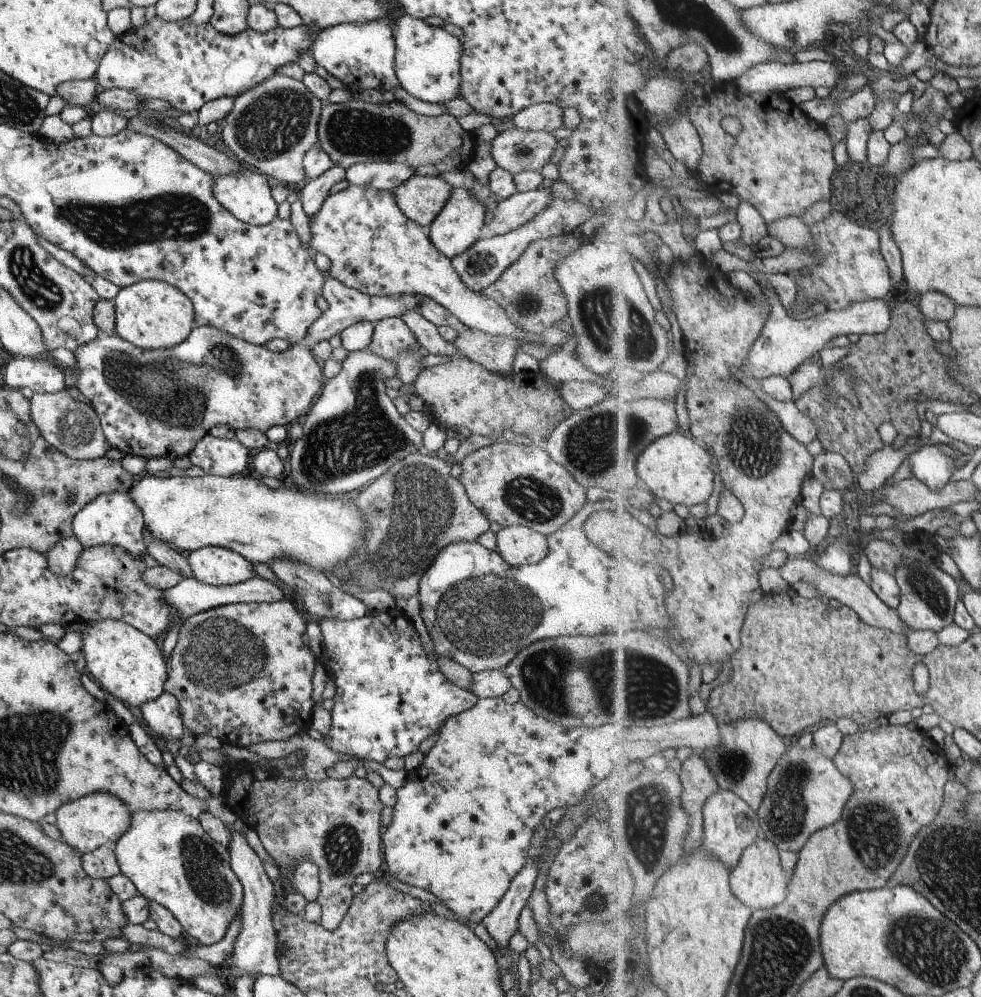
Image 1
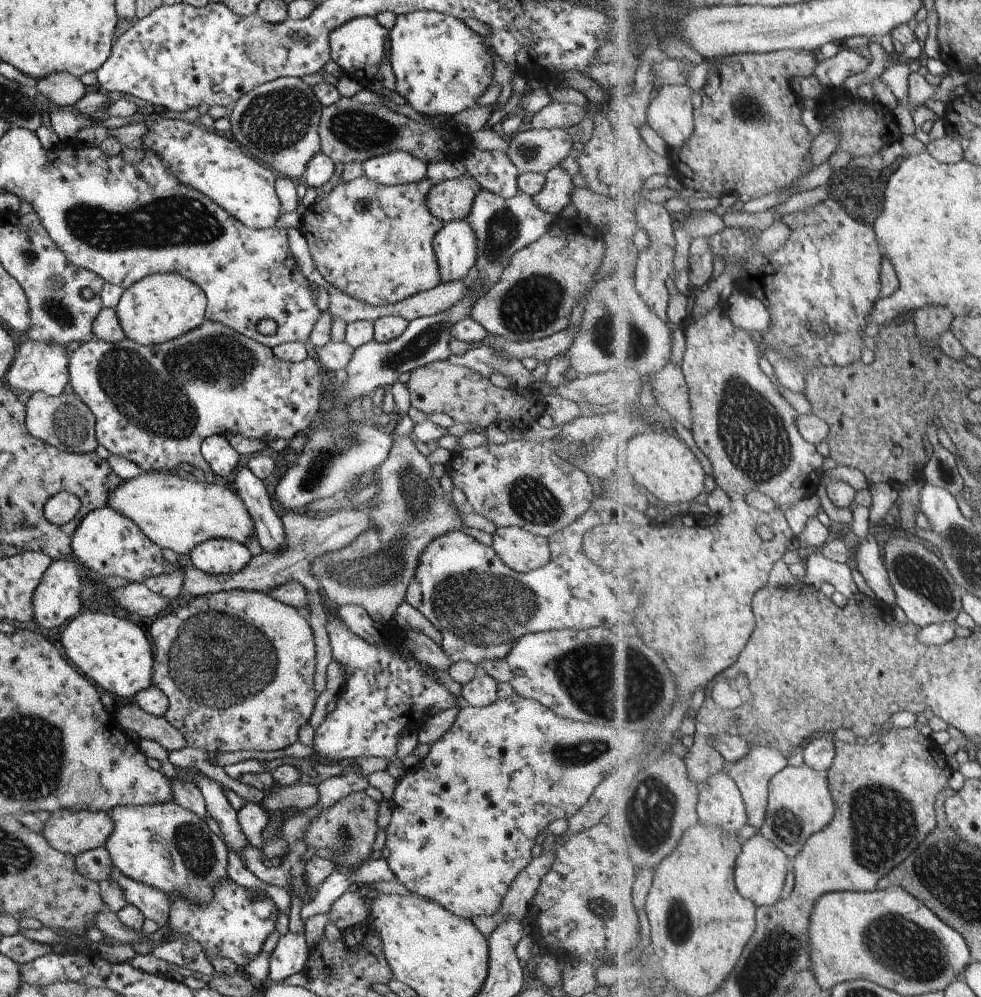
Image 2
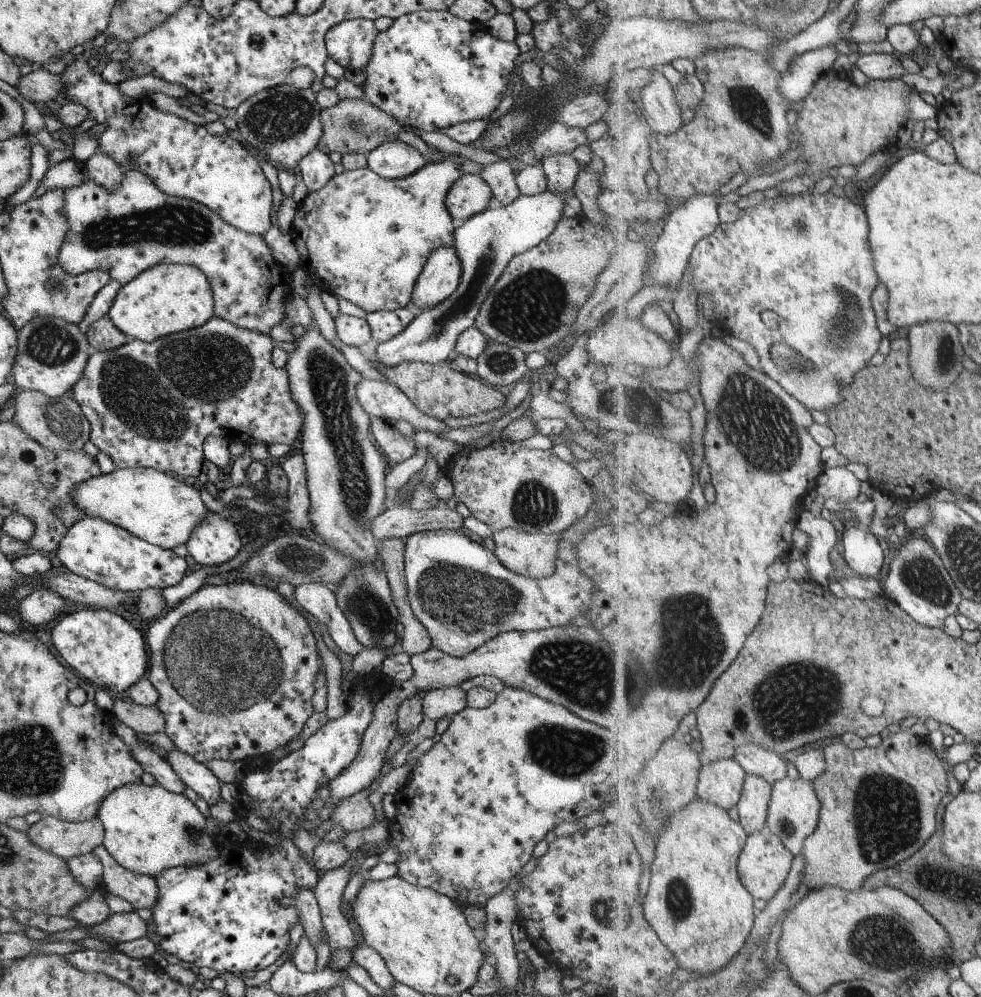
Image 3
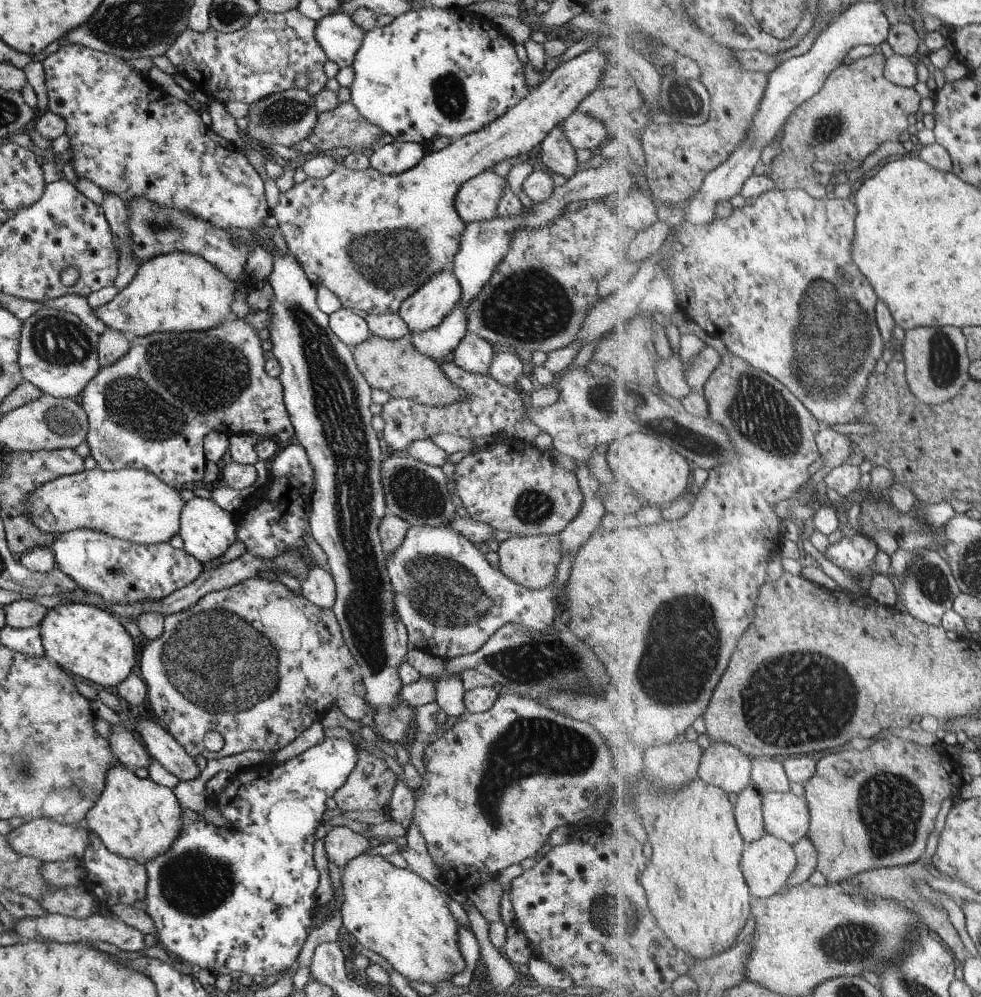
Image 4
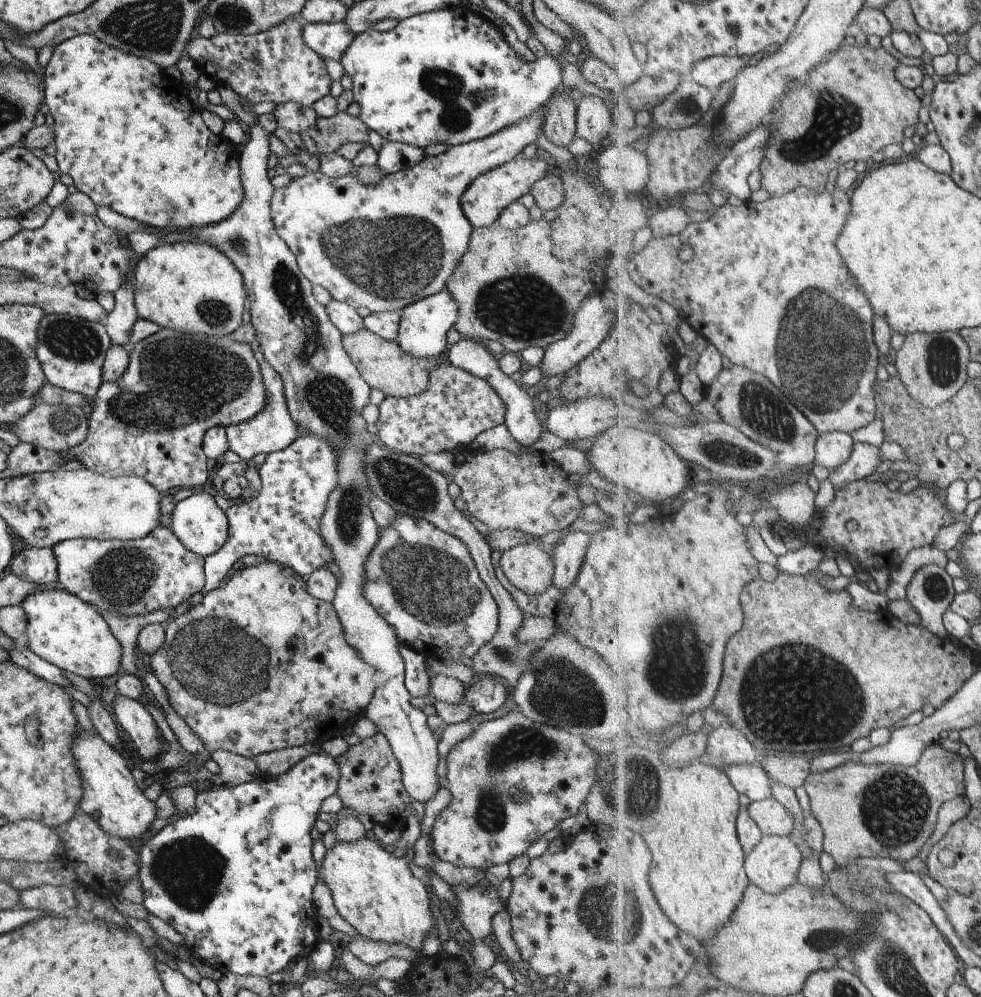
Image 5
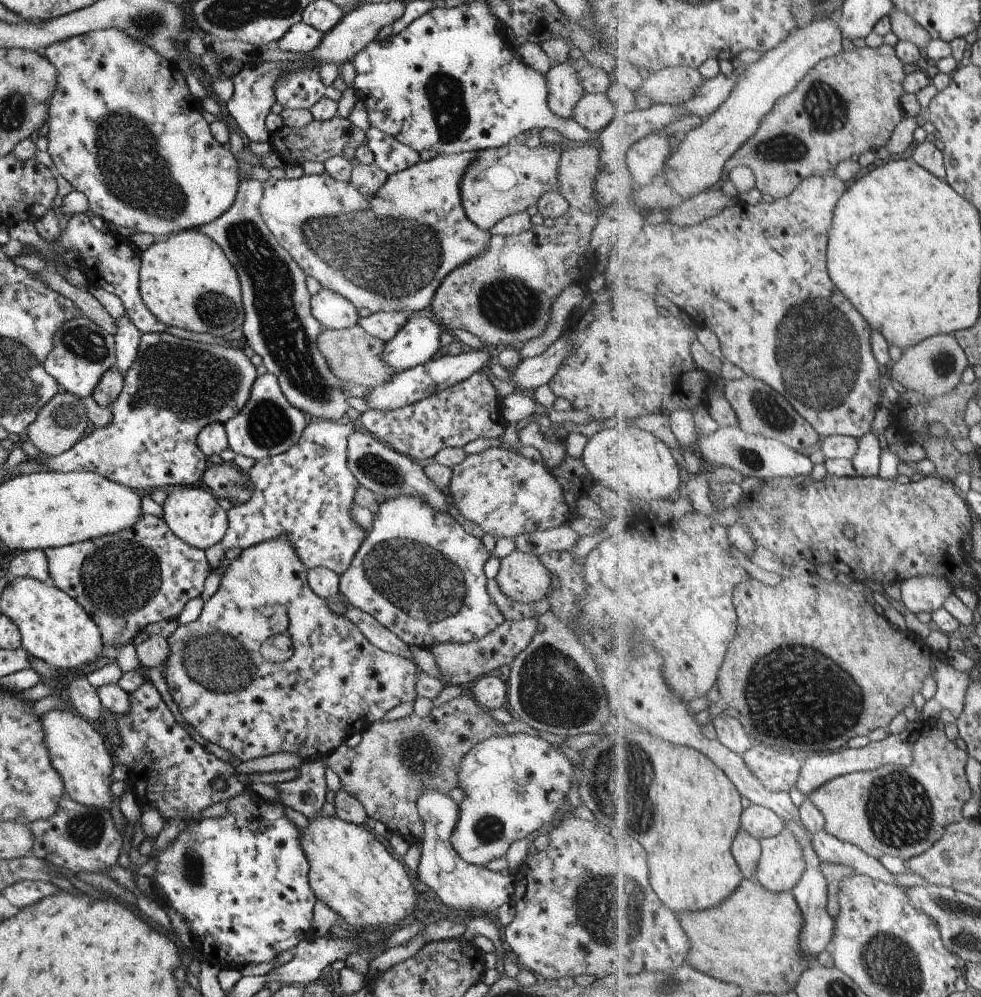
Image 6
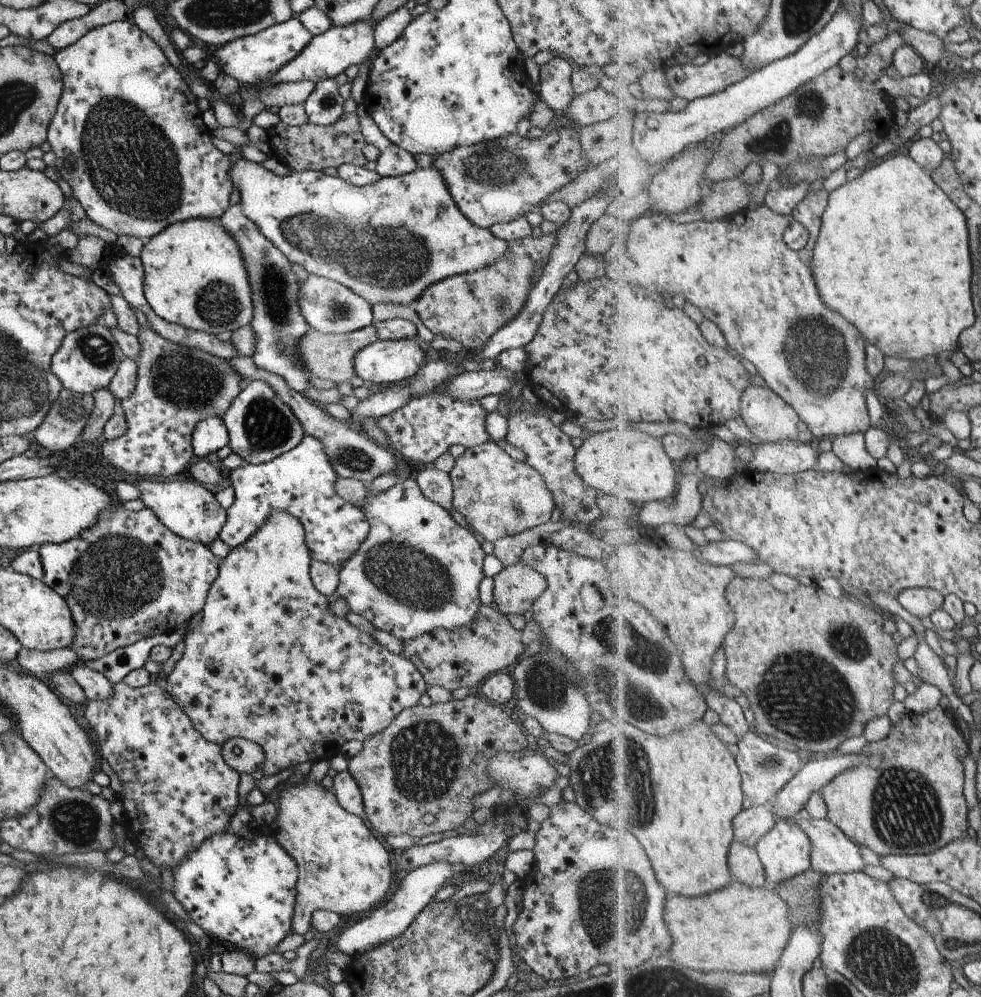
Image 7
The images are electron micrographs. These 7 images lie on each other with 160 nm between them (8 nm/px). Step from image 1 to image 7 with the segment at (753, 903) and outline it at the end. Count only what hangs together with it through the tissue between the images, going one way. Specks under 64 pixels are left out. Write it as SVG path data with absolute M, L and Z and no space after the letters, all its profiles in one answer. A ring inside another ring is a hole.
M780 818L775 828L755 847L762 859L770 886L812 868L813 843L790 818Z

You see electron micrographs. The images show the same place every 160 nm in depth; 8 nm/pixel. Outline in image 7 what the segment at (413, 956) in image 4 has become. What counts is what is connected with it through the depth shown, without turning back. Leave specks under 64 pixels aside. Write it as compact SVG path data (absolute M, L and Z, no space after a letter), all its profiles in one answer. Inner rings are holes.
M311 780L287 786L281 783L279 800L275 807L277 816L268 824L266 830L297 864L295 912L291 920L291 934L305 935L309 929L309 918L315 910L331 911L339 916L357 916L385 901L389 894L391 875L395 871L393 854L388 852L388 847L364 820L345 812L337 804L333 793L327 792L319 783Z

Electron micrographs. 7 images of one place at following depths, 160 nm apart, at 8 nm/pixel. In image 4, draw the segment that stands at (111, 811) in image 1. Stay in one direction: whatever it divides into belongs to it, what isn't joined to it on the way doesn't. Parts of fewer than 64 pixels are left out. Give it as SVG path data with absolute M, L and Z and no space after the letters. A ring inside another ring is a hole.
M46 818L26 821L5 835L9 848L18 855L33 857L39 862L74 861L80 862L84 848L89 842L89 830L84 823L79 825L60 825Z

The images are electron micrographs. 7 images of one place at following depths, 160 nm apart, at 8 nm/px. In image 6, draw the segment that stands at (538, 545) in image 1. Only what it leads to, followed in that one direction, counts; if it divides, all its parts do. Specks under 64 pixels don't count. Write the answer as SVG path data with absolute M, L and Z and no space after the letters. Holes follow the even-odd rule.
M515 550L499 558L499 571L494 580L510 600L538 604L545 598L550 573L533 554Z

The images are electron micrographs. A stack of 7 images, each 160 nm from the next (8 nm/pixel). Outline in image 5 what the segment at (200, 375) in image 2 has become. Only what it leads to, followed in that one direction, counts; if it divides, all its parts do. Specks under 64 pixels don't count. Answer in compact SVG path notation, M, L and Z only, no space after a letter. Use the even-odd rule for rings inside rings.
M159 330L129 346L127 367L121 379L117 378L114 384L101 382L87 411L87 436L67 454L84 469L101 475L143 478L157 492L201 487L208 475L202 452L205 432L209 428L225 428L251 420L265 404L265 384L259 361L258 354L253 353L249 344L235 342L229 335L213 337Z

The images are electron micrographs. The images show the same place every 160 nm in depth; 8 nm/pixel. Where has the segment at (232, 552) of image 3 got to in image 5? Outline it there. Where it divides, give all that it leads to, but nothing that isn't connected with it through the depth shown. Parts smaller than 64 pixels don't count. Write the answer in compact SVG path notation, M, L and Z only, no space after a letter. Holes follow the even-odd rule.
M207 492L193 493L185 500L177 502L171 510L171 533L179 540L179 543L190 552L201 558L205 558L213 552L217 552L227 538L228 523L225 514L221 511L214 498Z

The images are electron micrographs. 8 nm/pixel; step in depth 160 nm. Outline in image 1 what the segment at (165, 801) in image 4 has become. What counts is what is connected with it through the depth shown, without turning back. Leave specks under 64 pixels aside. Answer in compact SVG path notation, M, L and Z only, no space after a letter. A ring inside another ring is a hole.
M176 810L133 811L130 814L127 830L113 843L112 847L113 856L115 857L120 874L132 882L132 885L136 888L139 895L145 897L149 901L155 901L166 909L169 909L179 921L182 930L187 932L187 934L190 934L191 938L197 940L199 944L207 947L210 944L215 944L215 942L221 940L225 929L227 928L227 924L229 924L231 918L233 918L233 914L235 914L235 911L237 910L237 906L242 903L242 886L230 869L227 849L222 844L215 842L201 828L201 825L196 818L191 818L188 814Z

